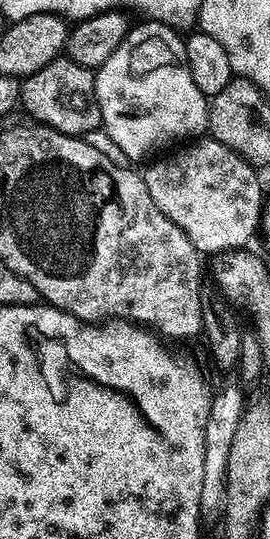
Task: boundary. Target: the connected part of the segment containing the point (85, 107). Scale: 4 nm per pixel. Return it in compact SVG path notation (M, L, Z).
M60 55L51 61L47 66L41 67L35 74L29 74L28 77L22 78L21 95L19 104L22 112L27 112L32 122L40 125L47 125L50 129L61 131L70 137L83 137L89 131L100 128L103 120L99 104L95 98L95 75L94 72L85 67L81 67L76 61L71 60L66 55Z

